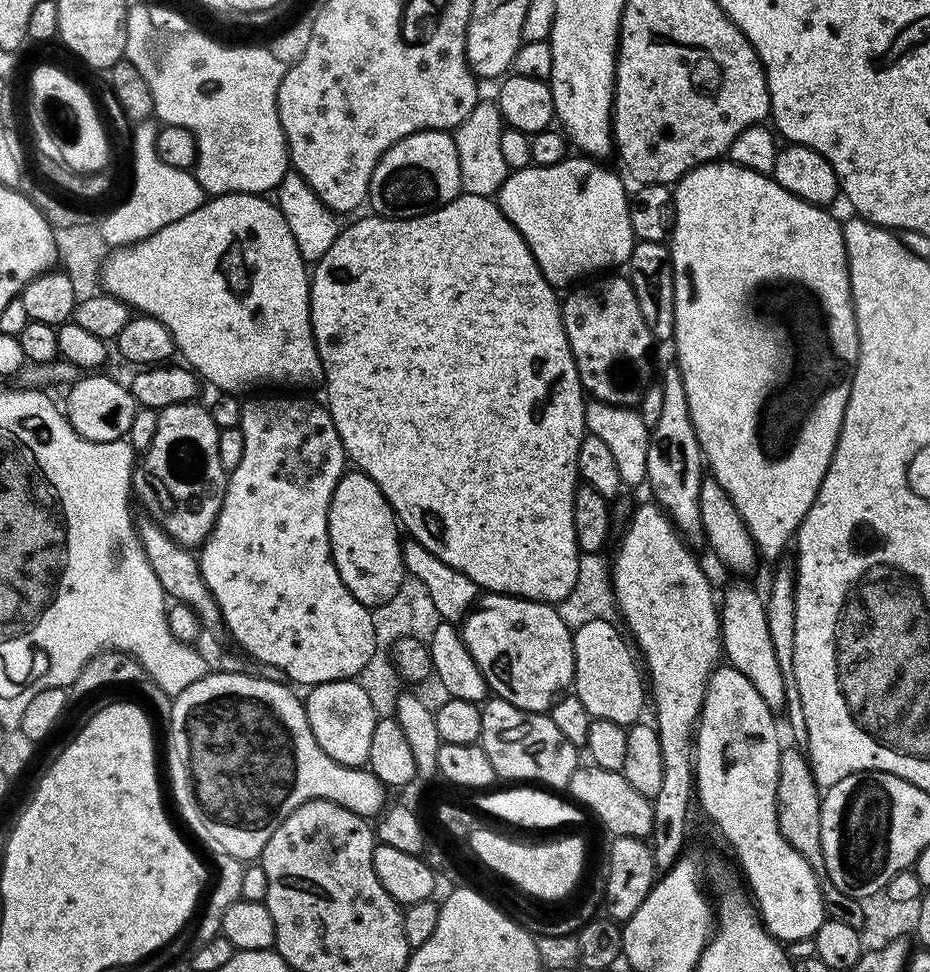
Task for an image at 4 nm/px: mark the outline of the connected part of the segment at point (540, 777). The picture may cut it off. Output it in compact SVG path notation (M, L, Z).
M499 698L485 699L480 713L482 734L478 743L501 781L535 782L552 790L567 789L578 767L578 749L559 732L558 726L554 726L551 715L527 712Z

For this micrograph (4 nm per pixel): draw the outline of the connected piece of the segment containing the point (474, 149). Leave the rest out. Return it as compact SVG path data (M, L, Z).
M481 102L470 110L470 114L454 130L456 149L458 150L458 166L460 167L460 187L469 197L495 197L499 193L502 182L506 182L510 165L504 157L504 132L506 125L500 114L499 103Z

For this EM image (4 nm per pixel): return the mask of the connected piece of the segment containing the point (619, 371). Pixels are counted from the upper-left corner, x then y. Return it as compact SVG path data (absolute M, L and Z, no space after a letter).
M604 274L573 287L568 294L563 297L560 313L580 385L593 401L635 409L652 380L654 341L650 326L642 319L642 310L638 310L634 286L627 275Z

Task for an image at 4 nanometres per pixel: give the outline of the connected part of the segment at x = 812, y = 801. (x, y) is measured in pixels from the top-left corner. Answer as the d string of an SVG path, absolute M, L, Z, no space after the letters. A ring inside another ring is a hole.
M781 747L778 758L778 790L776 791L776 813L778 814L778 830L782 830L782 838L810 862L817 870L823 869L822 850L822 810L820 809L822 789L816 784L812 773L812 763L807 755L796 748Z

